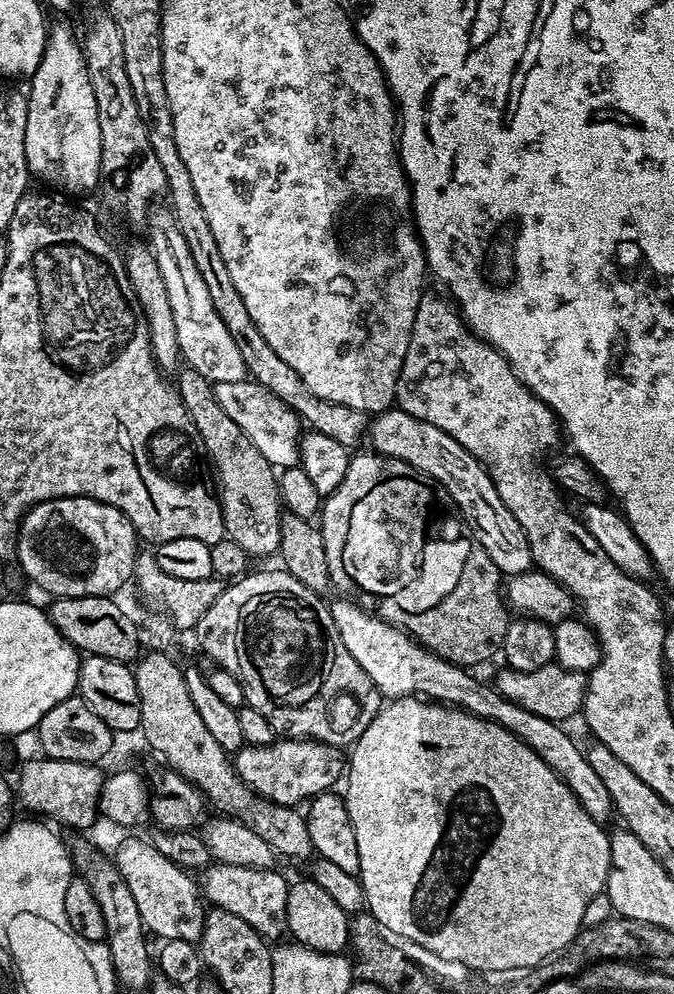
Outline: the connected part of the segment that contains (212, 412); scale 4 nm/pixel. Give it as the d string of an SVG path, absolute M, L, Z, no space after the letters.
M184 366L175 373L174 383L198 430L203 451L210 461L223 510L225 535L238 542L251 557L277 553L280 547L282 515L277 469L266 462L266 458L262 458L258 446L254 446L254 442L250 442L250 438L242 434L242 429L222 411L222 406L218 406L211 380L202 378L198 370Z

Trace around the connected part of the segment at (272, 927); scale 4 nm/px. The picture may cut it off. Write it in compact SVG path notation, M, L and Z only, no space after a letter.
M212 862L203 869L204 882L202 880L202 896L209 905L224 908L230 914L238 914L250 927L256 929L261 936L273 938L272 936L285 935L288 927L286 918L286 898L290 887L289 881L284 881L284 876L272 868L251 868L250 866L230 866Z

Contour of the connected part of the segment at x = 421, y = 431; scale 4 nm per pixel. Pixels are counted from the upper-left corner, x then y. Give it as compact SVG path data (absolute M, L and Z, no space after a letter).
M391 408L379 413L371 421L368 440L371 440L371 449L375 453L405 461L439 487L444 487L449 498L456 503L457 510L464 515L464 520L472 531L469 532L471 539L475 540L482 550L486 550L489 560L500 568L505 577L511 578L533 571L530 542L522 526L518 526L518 518L514 518L514 514L506 510L506 502L498 498L498 490L486 467L474 459L456 439L399 408Z

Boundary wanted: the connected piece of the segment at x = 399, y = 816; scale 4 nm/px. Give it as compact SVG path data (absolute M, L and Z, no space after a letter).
M403 696L400 700L388 700L381 707L380 713L374 718L374 722L370 722L370 726L366 726L366 730L362 730L362 734L356 739L356 743L351 745L350 752L352 752L352 760L350 756L346 764L348 792L345 791L343 793L344 805L348 808L350 822L354 826L354 838L358 842L358 862L360 863L358 879L361 887L364 889L364 902L367 911L371 912L374 918L378 918L378 922L385 924L389 930L394 930L394 934L403 934L404 937L426 946L427 952L438 954L441 961L451 962L456 966L463 966L473 973L476 971L512 972L508 974L516 974L521 970L535 968L536 965L543 964L544 961L550 960L553 956L563 952L580 935L584 928L586 906L590 906L590 900L597 896L598 893L605 891L608 882L608 871L612 868L610 836L607 831L604 833L605 829L594 818L590 818L590 814L586 814L586 810L580 805L576 795L568 789L566 782L561 776L553 768L546 766L546 762L542 762L542 758L538 758L538 754L534 754L534 750L530 746L526 746L526 742L522 742L514 734L510 734L510 730L506 730L489 720L471 716L469 712L464 712L460 708L429 702L415 696Z

